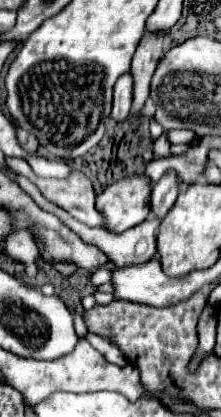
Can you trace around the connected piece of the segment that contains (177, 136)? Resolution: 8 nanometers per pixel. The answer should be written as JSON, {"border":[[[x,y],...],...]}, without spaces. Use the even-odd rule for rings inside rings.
{"border":[[[171,130],[171,132],[165,132],[171,140],[171,144],[191,144],[197,136],[195,132],[189,132],[189,130]]]}

